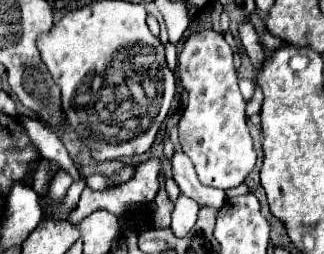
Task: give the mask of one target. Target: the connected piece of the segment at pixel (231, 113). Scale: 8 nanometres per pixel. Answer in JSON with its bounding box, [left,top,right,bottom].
[176,28,256,190]

